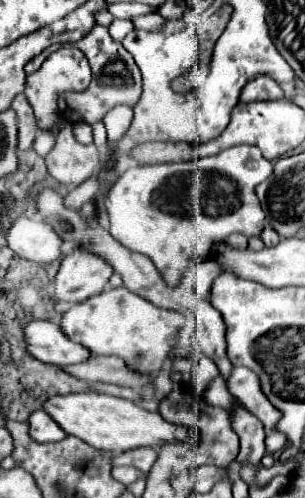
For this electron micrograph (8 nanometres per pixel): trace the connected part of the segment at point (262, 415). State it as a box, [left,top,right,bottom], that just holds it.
[227,367,281,431]

